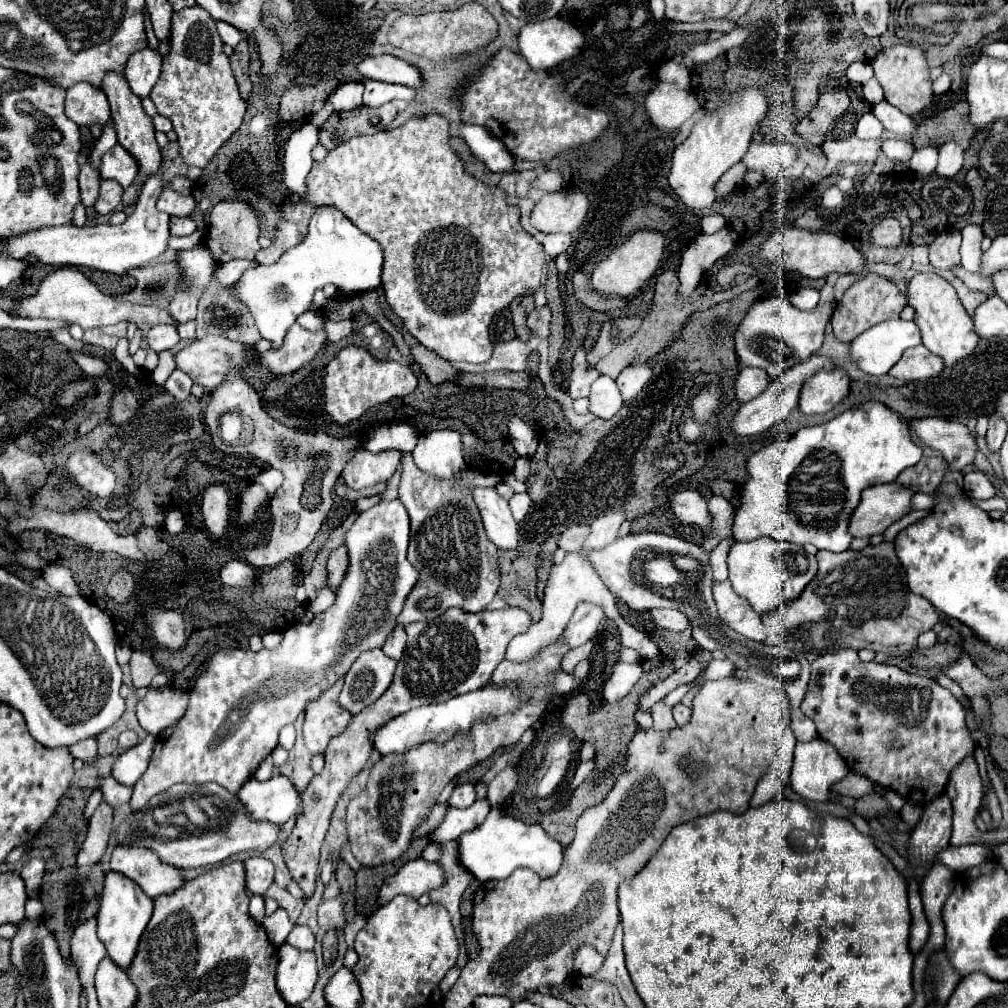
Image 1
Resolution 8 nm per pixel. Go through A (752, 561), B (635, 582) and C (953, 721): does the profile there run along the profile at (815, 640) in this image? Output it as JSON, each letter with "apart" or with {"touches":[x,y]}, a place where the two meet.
{"A":{"touches":[800,593]},"B":{"touches":[794,651]},"C":{"touches":[838,648]}}

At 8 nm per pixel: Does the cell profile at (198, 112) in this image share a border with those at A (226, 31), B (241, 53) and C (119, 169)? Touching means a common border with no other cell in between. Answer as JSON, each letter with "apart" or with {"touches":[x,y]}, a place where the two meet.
{"A":{"touches":[219,34]},"B":{"touches":[235,80]},"C":"apart"}

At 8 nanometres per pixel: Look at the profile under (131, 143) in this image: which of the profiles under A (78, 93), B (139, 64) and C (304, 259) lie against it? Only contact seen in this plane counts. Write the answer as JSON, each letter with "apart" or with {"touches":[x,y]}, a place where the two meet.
{"A":{"touches":[107,101]},"B":{"touches":[130,87]},"C":"apart"}

